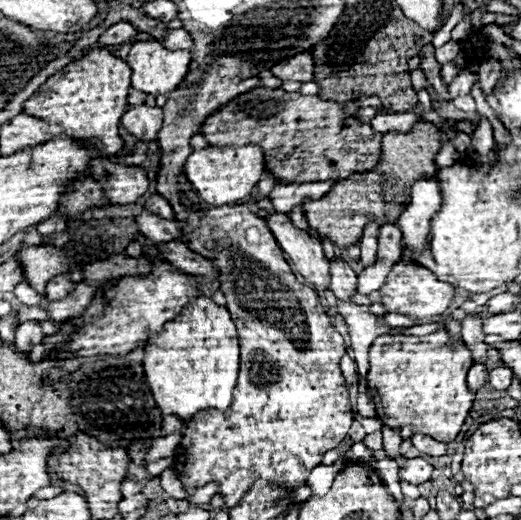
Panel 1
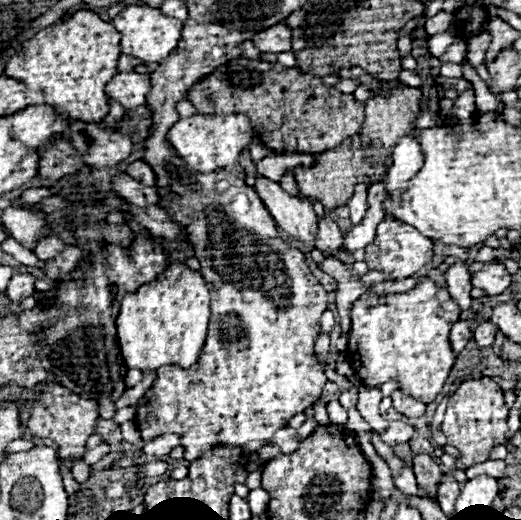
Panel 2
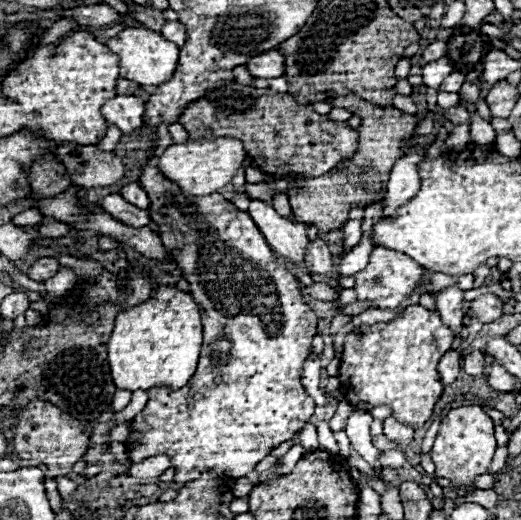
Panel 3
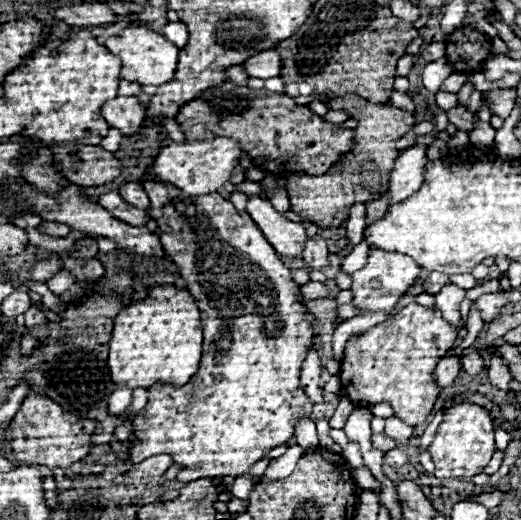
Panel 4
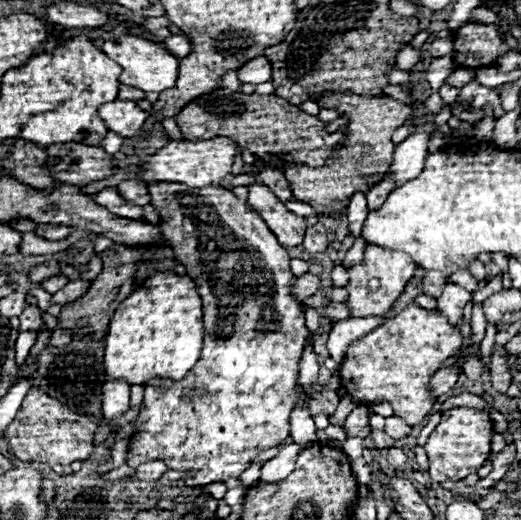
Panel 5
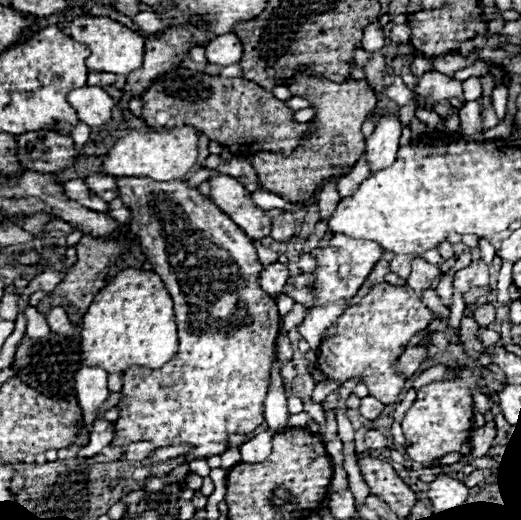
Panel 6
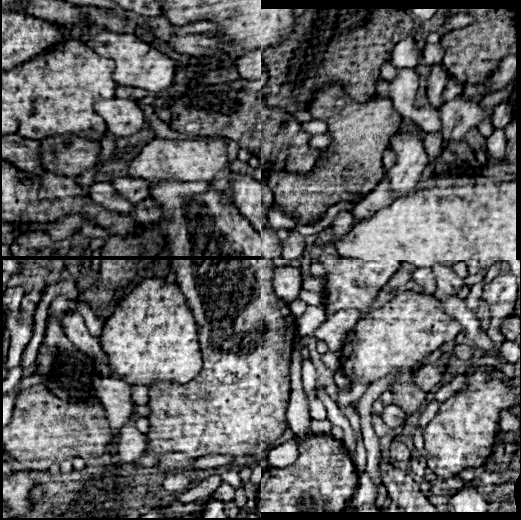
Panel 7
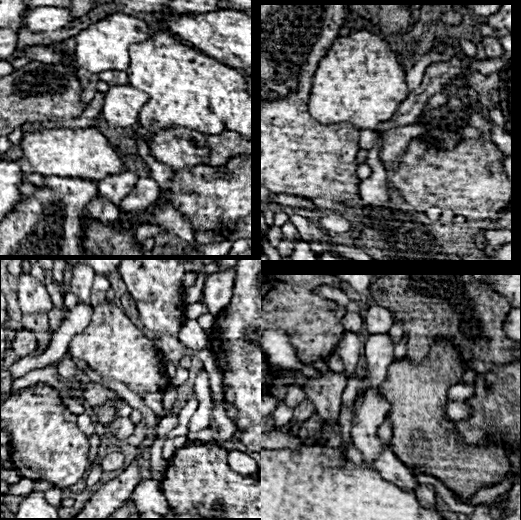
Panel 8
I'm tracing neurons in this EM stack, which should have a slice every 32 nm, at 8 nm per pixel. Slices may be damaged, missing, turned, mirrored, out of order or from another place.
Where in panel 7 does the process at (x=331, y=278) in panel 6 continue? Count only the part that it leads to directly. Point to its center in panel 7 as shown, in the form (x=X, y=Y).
(x=358, y=272)

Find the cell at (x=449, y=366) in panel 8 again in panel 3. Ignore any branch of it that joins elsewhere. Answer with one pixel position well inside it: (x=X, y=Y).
(x=324, y=202)

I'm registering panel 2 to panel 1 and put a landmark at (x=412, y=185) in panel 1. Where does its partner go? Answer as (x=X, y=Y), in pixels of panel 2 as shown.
(x=394, y=148)

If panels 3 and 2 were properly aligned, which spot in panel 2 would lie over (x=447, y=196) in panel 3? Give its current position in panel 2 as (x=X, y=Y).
(x=453, y=167)

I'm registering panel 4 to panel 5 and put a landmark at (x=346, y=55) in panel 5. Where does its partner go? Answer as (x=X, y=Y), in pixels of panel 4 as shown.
(x=354, y=55)

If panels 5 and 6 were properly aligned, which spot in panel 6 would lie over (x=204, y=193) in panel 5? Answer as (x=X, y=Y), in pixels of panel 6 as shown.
(x=170, y=189)

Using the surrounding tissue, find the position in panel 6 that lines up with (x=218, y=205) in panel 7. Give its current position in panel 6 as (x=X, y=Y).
(x=190, y=203)

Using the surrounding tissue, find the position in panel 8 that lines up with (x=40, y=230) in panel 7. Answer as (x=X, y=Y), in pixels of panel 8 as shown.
(x=202, y=227)

